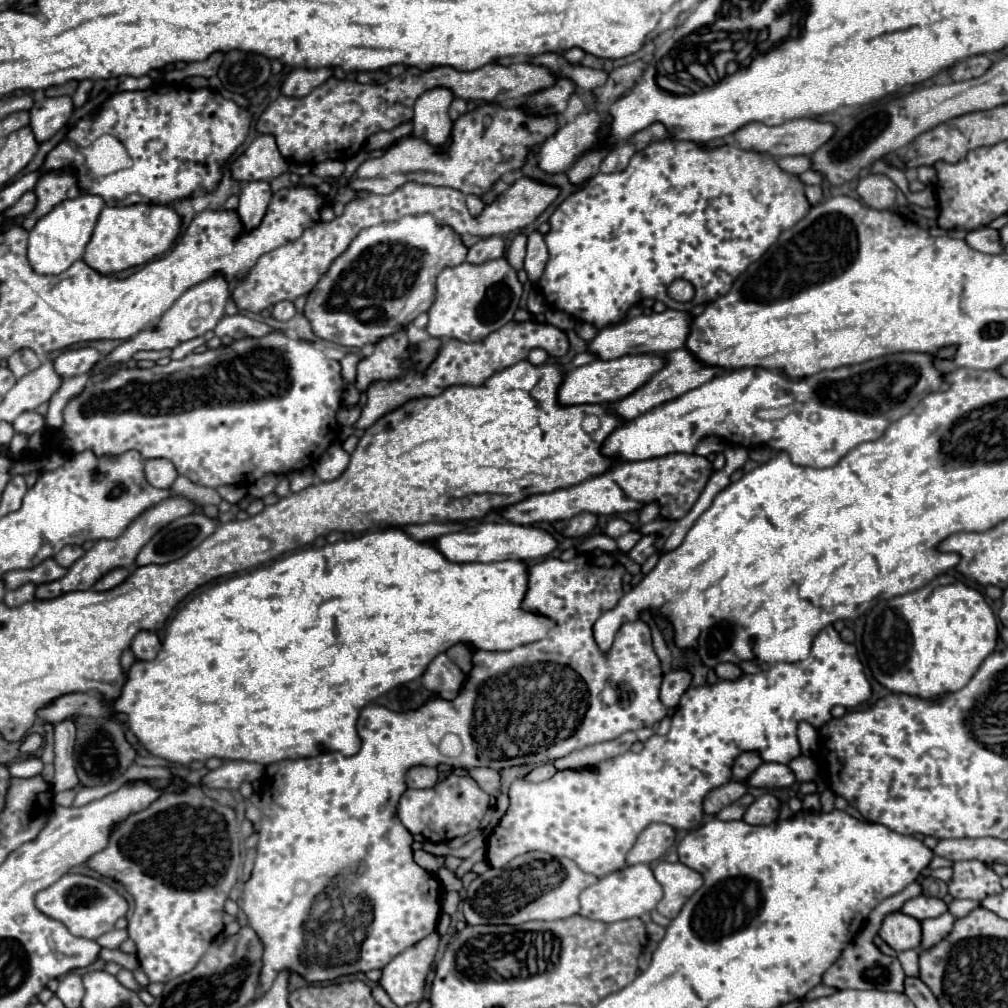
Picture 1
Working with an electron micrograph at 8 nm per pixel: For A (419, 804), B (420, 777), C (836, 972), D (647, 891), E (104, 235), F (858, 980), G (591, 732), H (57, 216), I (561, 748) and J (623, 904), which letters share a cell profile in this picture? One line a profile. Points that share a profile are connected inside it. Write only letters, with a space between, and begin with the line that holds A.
A
B
C F
D J
E
G I
H

